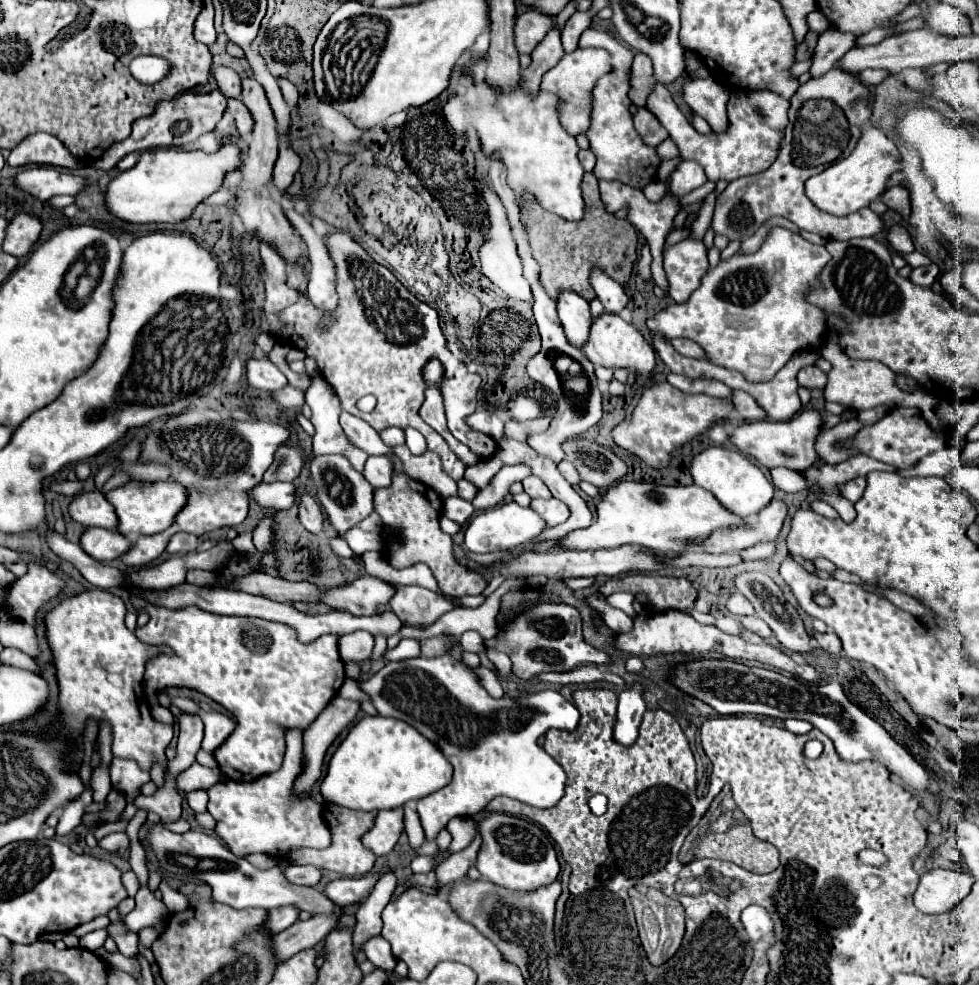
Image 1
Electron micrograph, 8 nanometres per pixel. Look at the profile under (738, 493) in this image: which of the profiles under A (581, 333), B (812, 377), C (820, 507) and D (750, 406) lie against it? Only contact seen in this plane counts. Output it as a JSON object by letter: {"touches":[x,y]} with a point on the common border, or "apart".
{"A":"apart","B":"apart","C":"apart","D":"apart"}

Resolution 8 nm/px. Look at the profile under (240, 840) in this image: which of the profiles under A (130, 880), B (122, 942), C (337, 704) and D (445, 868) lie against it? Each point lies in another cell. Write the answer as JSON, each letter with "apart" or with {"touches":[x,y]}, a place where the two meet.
{"A":"apart","B":"apart","C":{"touches":[303,767]},"D":"apart"}

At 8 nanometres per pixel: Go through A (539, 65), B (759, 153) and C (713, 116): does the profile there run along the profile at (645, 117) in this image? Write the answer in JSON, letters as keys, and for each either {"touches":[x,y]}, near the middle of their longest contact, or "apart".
{"A":"apart","B":{"touches":[658,120]},"C":"apart"}

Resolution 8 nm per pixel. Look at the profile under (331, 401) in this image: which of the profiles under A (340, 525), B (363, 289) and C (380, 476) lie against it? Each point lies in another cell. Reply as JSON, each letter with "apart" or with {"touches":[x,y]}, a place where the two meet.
{"A":{"touches":[344,456]},"B":{"touches":[332,388]},"C":{"touches":[364,463]}}

